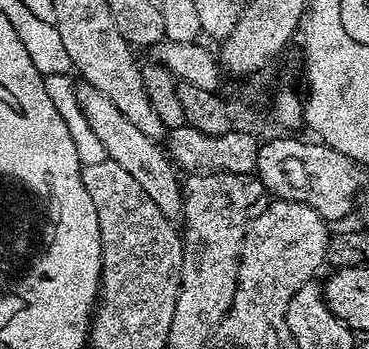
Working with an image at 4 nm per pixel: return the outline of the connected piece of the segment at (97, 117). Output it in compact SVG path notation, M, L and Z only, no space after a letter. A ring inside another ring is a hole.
M87 84L79 85L77 91L82 110L88 116L88 124L92 124L92 132L96 132L104 144L107 159L120 164L124 172L130 173L132 180L136 180L136 184L140 184L140 188L152 196L152 204L164 212L167 220L181 223L183 183L180 178L178 182L180 174L170 161L169 153L155 139L144 136L144 132L140 132L140 128L136 128L136 124L132 124L132 120L128 120L128 116L124 116L124 112L120 112L120 108L116 108L108 96L104 96L104 92Z

